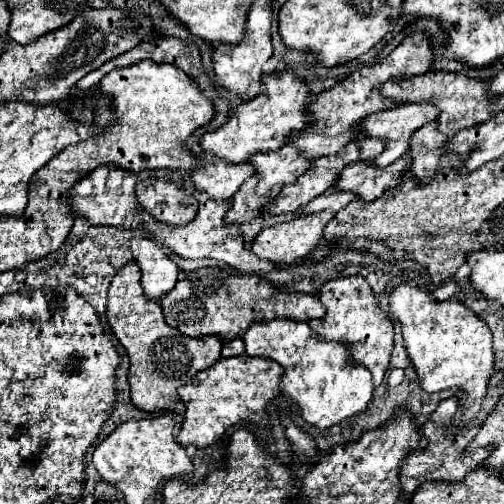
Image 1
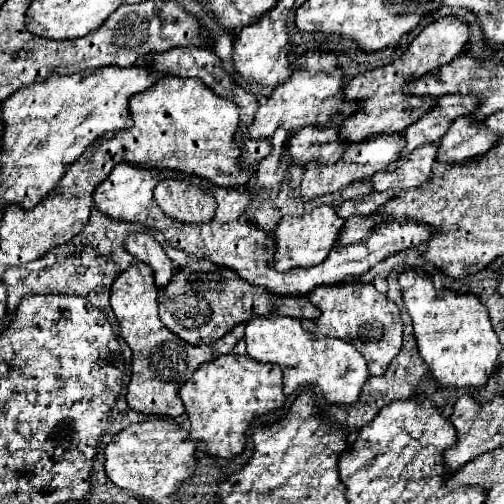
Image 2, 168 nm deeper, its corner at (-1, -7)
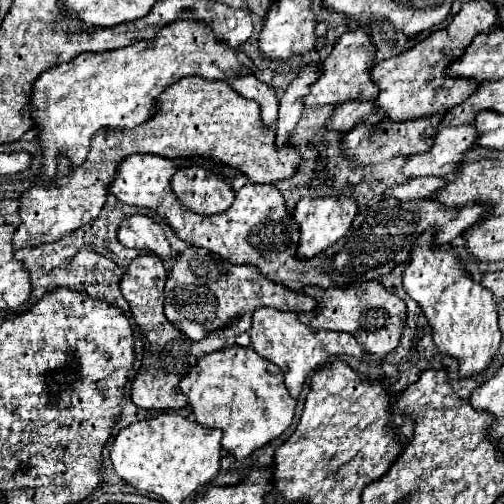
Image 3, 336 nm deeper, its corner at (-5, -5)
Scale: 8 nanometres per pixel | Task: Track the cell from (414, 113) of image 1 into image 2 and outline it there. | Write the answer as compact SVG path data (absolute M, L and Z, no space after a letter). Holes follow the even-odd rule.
M441 96L435 100L433 108L425 112L417 122L407 126L401 136L405 138L405 148L401 150L401 158L409 156L423 144L437 142L443 132L447 132L451 120L459 116L467 116L473 108L475 100L471 96Z

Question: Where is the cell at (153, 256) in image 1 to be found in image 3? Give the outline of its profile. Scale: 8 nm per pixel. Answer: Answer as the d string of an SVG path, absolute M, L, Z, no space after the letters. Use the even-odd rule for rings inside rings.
M143 214L125 216L117 230L117 238L127 248L149 250L161 258L171 256L171 246L167 242L161 226L149 216L143 216Z

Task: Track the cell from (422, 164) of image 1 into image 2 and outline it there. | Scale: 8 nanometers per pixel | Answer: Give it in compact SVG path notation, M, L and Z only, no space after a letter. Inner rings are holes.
M467 116L451 122L449 130L437 142L437 162L461 164L471 162L495 144L497 136L483 132L483 124L471 124Z

